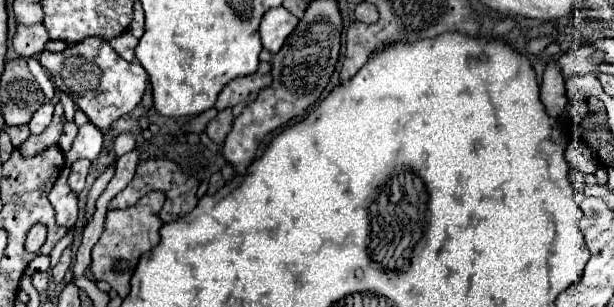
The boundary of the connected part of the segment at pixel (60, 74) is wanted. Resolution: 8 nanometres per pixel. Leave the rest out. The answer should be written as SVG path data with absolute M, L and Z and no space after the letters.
M85 38L62 52L43 51L38 60L51 75L55 88L67 92L75 104L87 114L91 124L107 132L109 126L131 112L143 98L147 88L147 72L135 62L127 62L103 40L103 38Z

